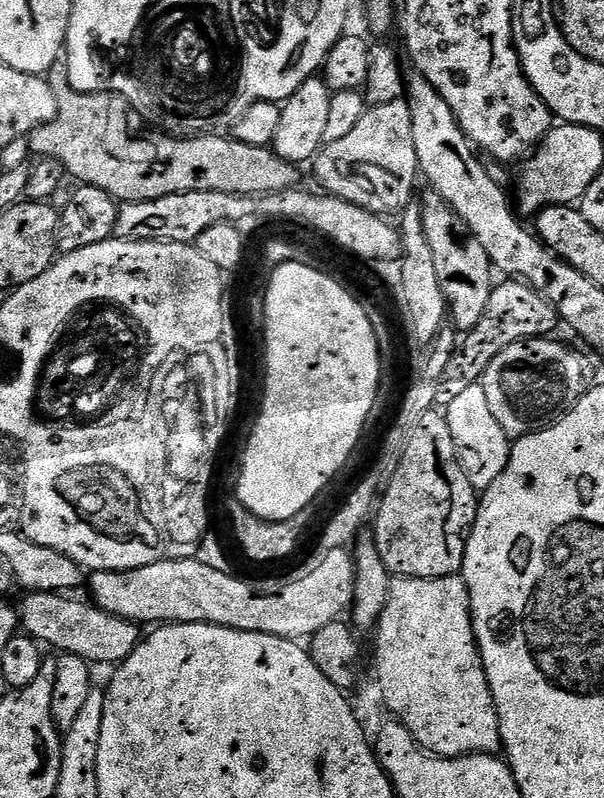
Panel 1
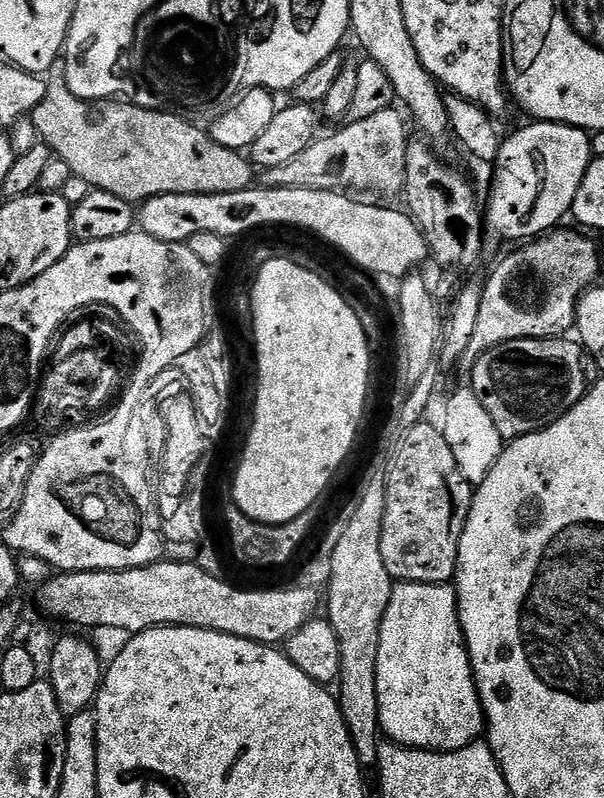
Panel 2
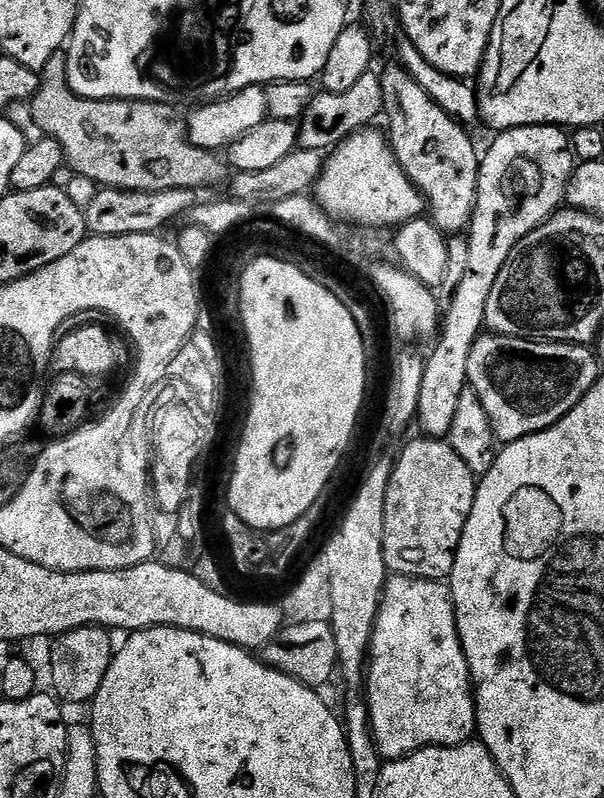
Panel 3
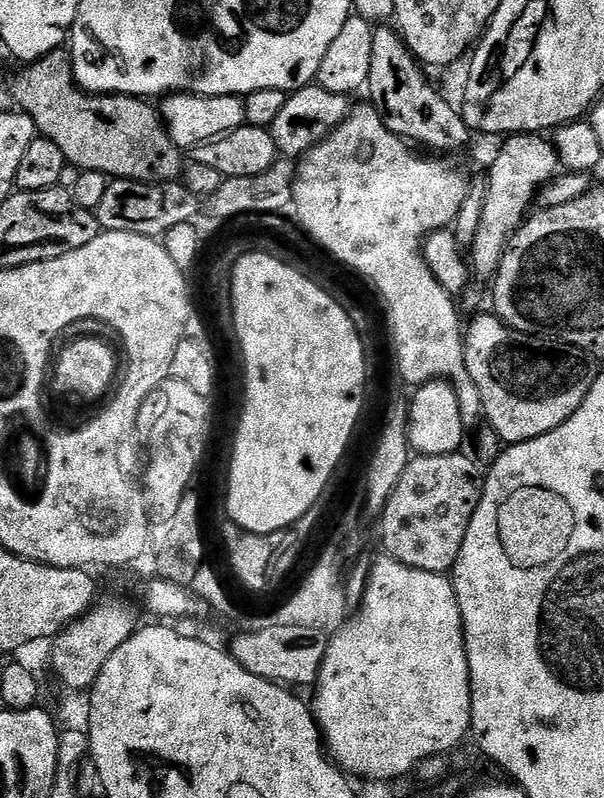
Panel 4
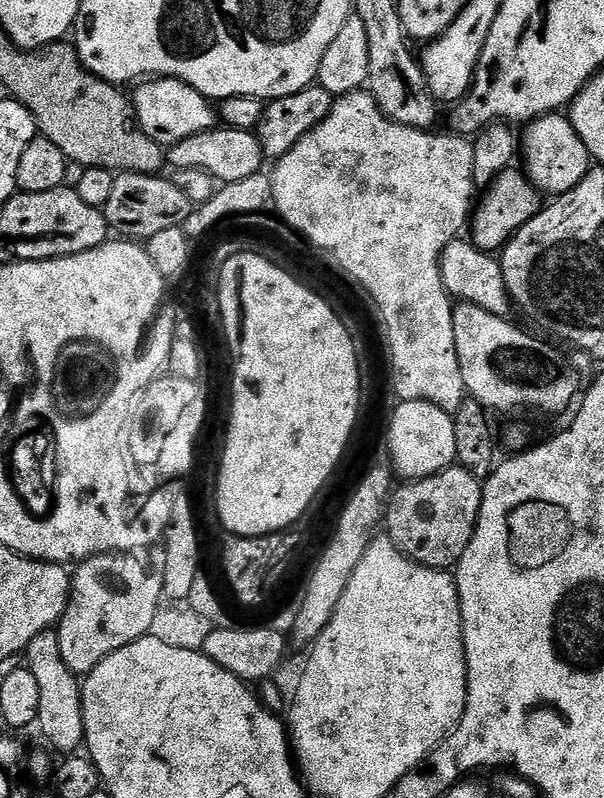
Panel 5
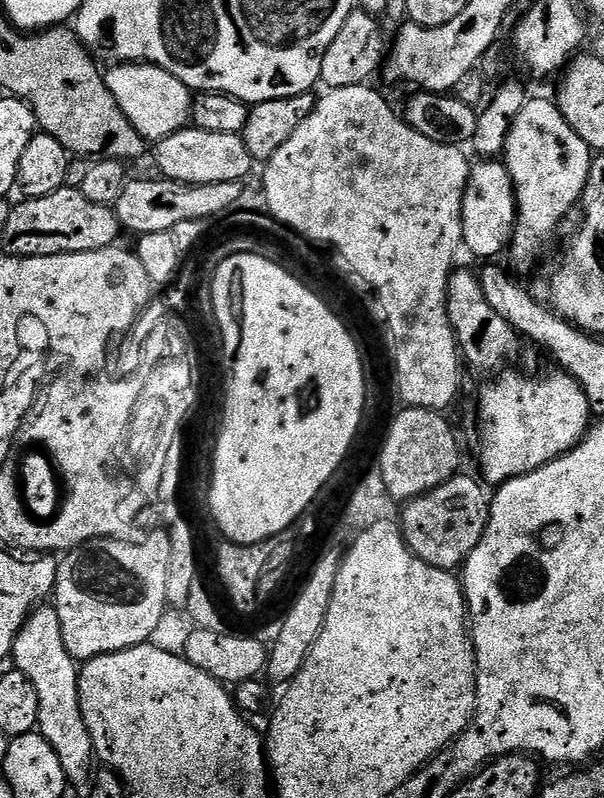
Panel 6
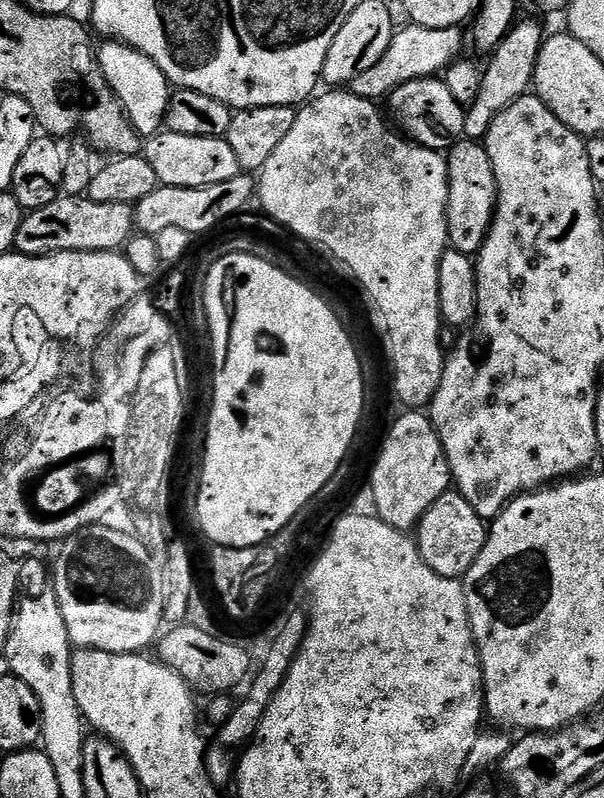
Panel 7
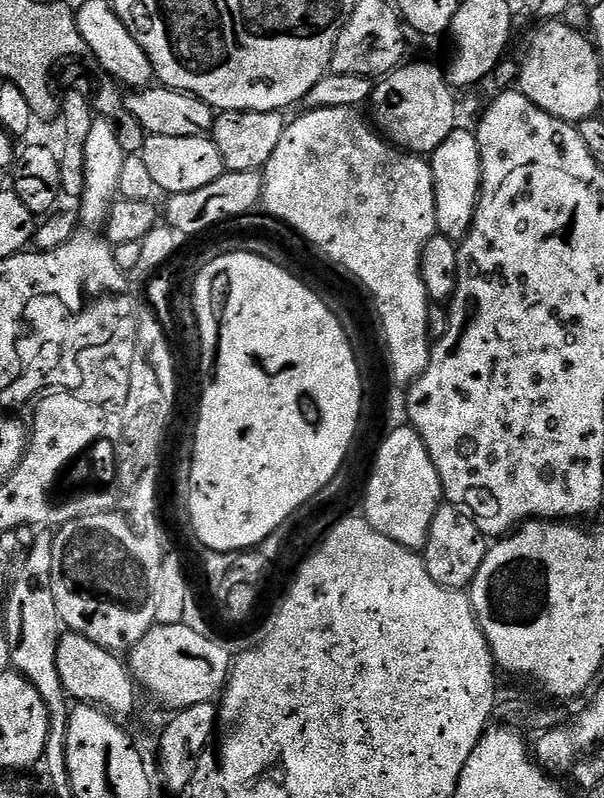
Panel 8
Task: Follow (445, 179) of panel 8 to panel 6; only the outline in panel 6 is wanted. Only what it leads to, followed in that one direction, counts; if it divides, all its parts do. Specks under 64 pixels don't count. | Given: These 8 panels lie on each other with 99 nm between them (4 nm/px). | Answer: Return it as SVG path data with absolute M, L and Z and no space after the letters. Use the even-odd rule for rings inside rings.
M481 159L476 163L471 165L468 184L464 187L464 197L461 200L461 241L465 249L469 248L474 255L488 262L491 256L498 255L503 248L505 251L516 218L516 198L508 169L499 159Z

